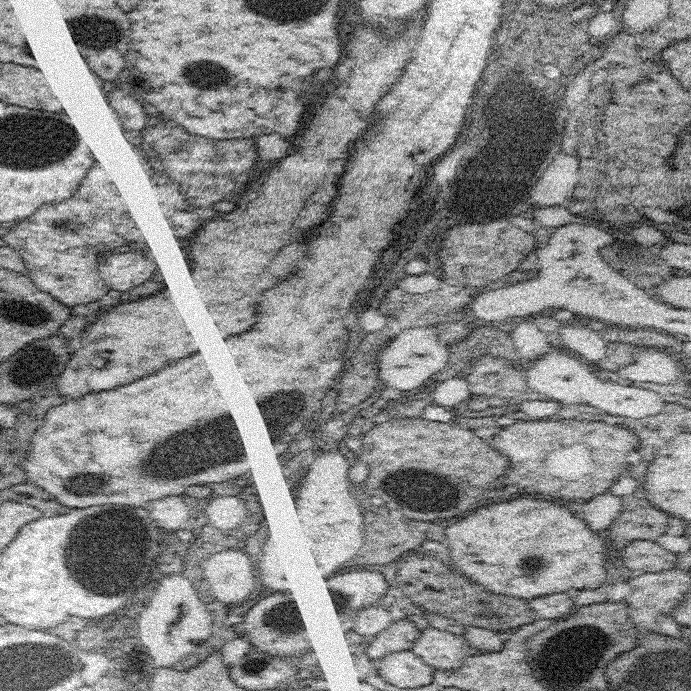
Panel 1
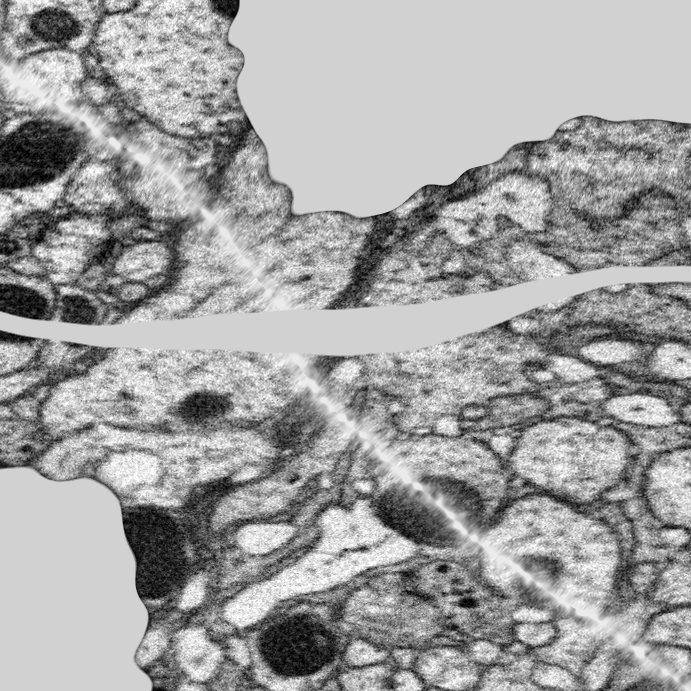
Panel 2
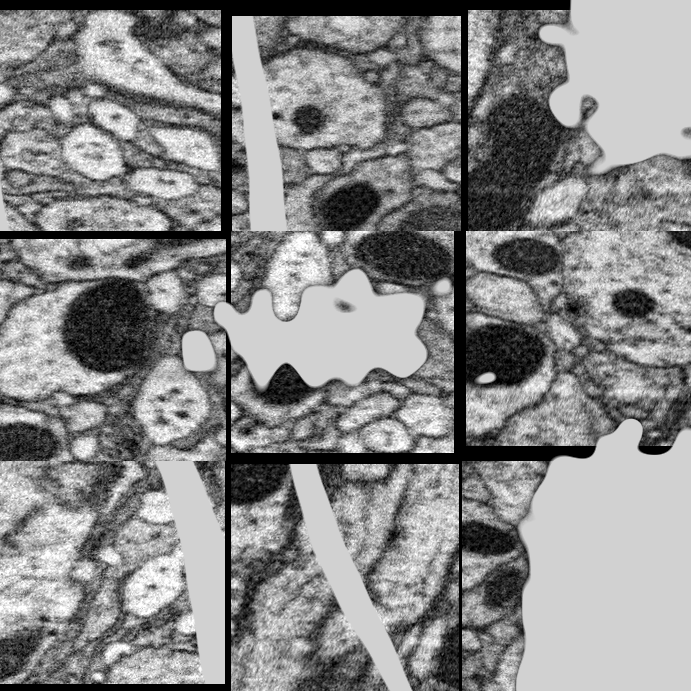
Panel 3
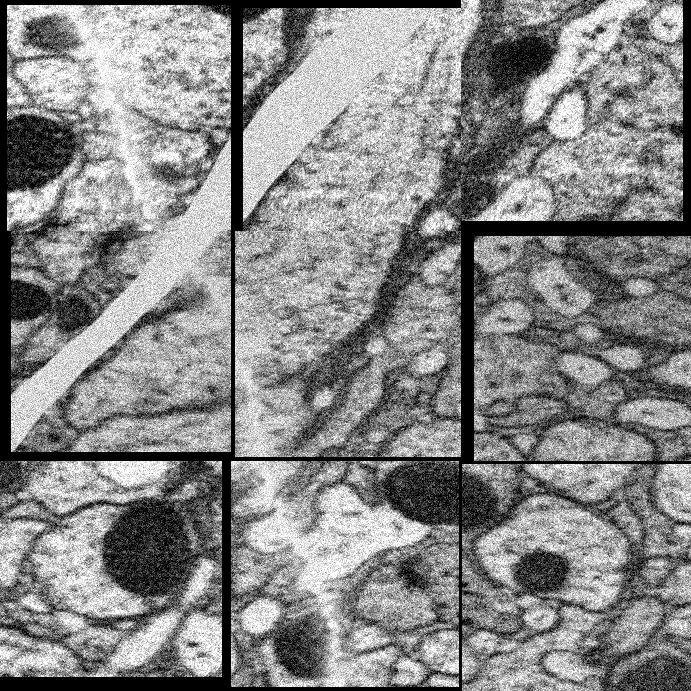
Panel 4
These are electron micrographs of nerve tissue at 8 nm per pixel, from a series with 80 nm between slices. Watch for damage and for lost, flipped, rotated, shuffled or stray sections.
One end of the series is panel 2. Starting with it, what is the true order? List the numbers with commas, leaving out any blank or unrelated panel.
2, 4, 3, 1

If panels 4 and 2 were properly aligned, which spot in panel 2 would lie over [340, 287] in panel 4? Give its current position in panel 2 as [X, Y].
[315, 262]

